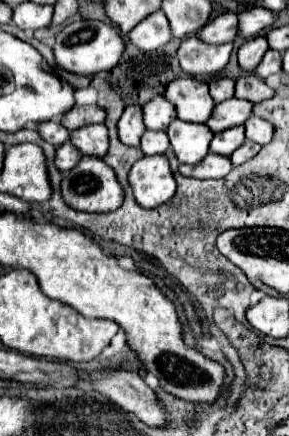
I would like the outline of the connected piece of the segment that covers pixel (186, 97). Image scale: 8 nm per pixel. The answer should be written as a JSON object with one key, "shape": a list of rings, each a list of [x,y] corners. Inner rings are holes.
{"shape":[[[194,77],[174,79],[172,83],[168,83],[164,97],[176,105],[178,119],[186,119],[192,123],[206,123],[216,107],[208,85]]]}

